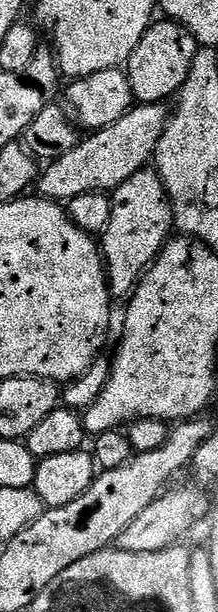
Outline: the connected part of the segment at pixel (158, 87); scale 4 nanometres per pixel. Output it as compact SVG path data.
M166 18L160 21L160 24L158 21L148 28L125 65L135 99L140 104L162 104L170 101L170 96L172 99L182 88L185 78L189 78L193 58L201 47L185 25Z

